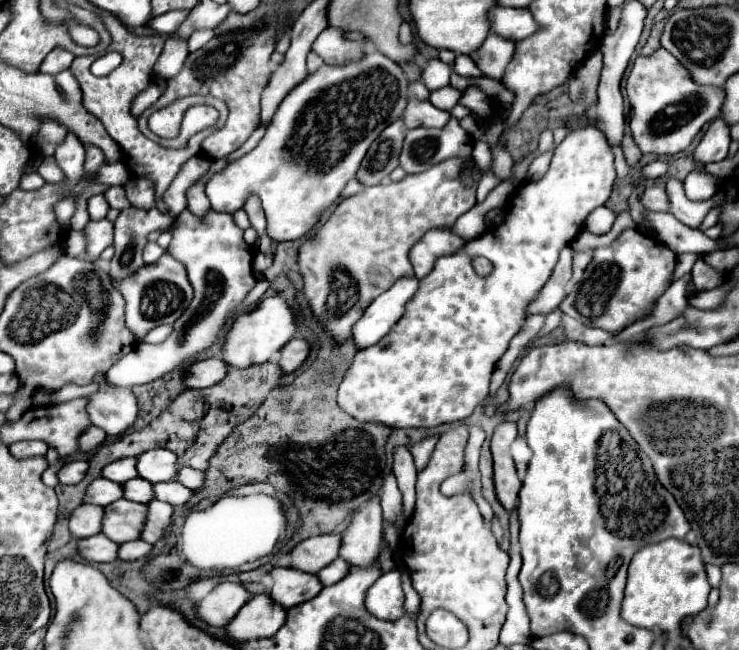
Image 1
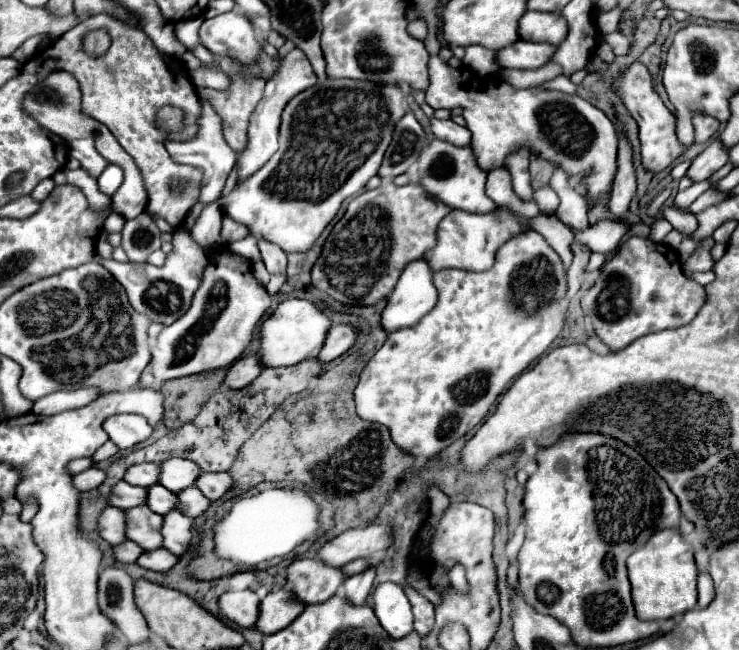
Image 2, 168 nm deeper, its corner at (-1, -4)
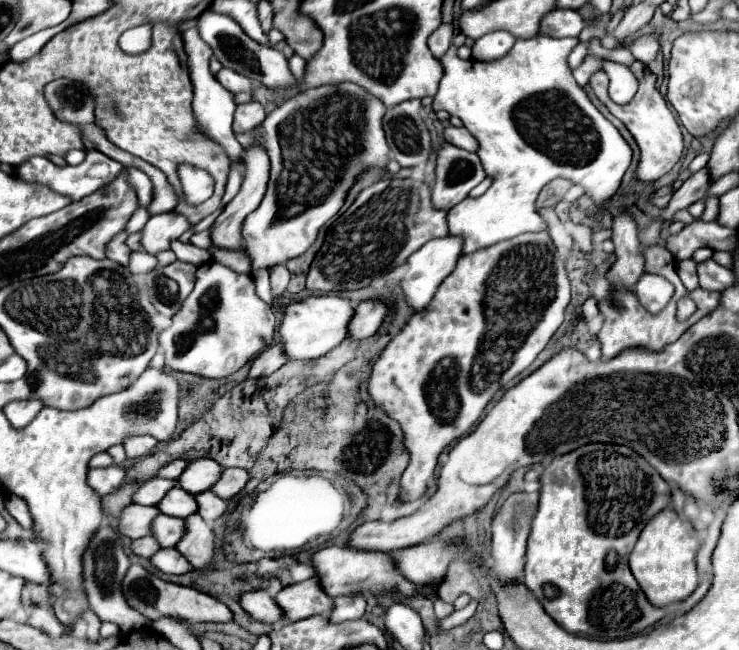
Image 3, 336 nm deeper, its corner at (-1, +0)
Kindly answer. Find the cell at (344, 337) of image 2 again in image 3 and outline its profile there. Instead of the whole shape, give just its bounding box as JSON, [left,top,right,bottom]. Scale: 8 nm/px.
[350,298,388,340]

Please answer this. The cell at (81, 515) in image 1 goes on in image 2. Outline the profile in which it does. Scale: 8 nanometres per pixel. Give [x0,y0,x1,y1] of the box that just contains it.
[98,506,126,546]

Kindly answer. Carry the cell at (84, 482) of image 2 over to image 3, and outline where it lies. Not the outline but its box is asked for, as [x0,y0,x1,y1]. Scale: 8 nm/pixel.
[88,466,126,496]

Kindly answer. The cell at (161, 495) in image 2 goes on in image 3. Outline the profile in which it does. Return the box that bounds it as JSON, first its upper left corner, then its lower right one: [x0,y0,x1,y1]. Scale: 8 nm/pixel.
[158,488,198,518]

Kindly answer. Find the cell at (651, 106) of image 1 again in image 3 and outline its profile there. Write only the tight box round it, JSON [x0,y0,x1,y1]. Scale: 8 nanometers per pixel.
[590,62,684,184]

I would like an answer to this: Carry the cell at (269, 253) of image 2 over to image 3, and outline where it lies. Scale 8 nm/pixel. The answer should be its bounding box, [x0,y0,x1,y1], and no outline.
[270,266,290,298]

